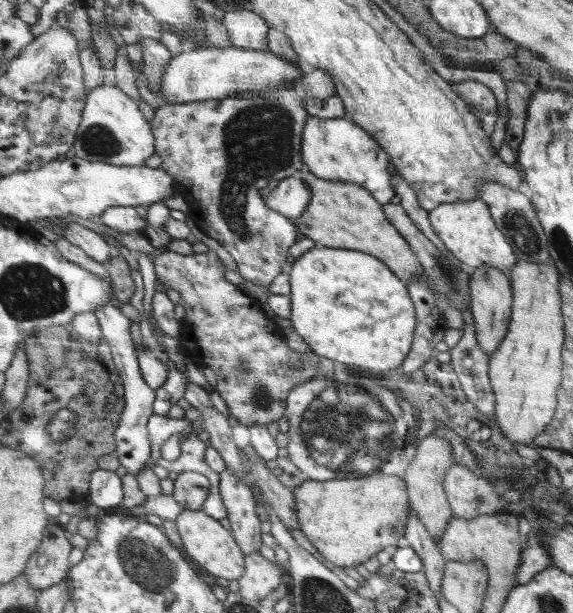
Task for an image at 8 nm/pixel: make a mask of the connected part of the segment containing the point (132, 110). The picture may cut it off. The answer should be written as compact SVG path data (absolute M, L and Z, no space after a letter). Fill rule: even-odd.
M108 82L90 91L82 126L74 148L76 154L91 162L117 166L139 166L157 153L154 125L145 118L139 102L122 88Z

